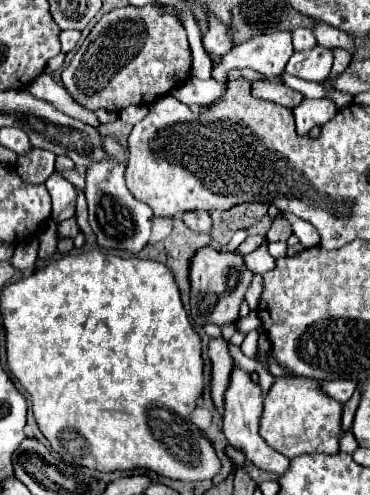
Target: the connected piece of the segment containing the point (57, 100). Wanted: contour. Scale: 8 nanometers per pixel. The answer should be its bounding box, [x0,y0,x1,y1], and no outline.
[29,73,99,127]

